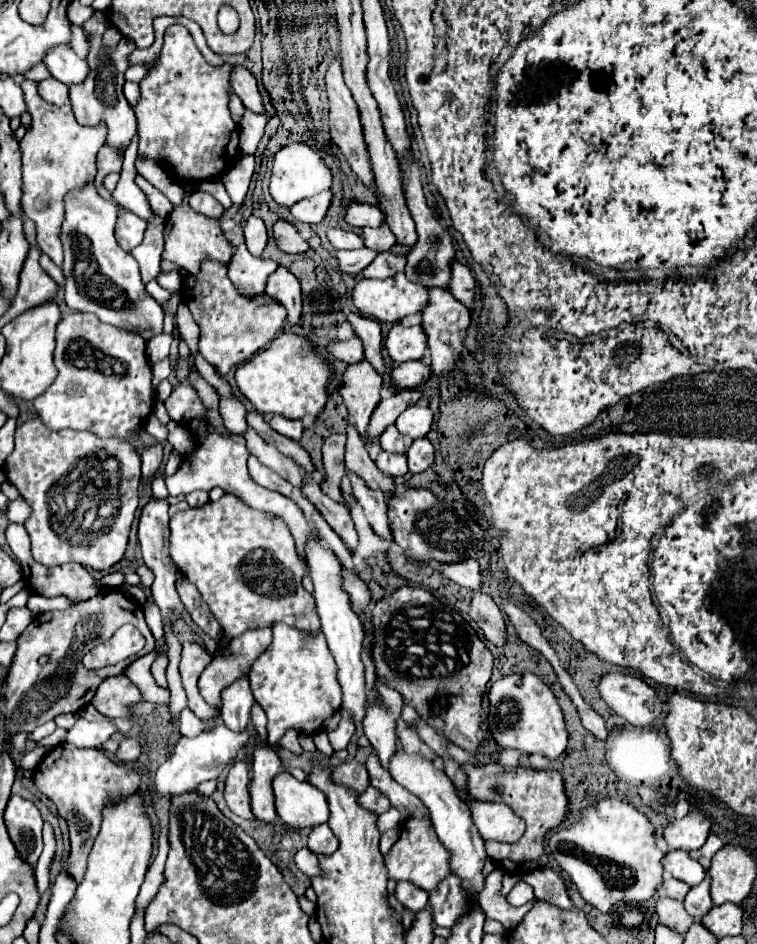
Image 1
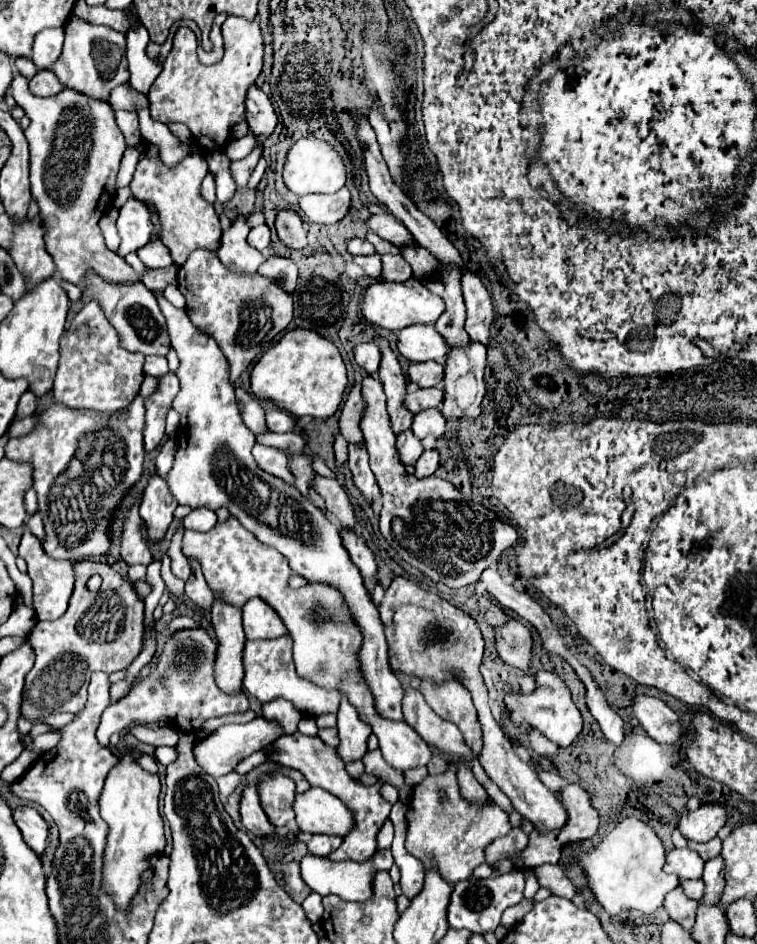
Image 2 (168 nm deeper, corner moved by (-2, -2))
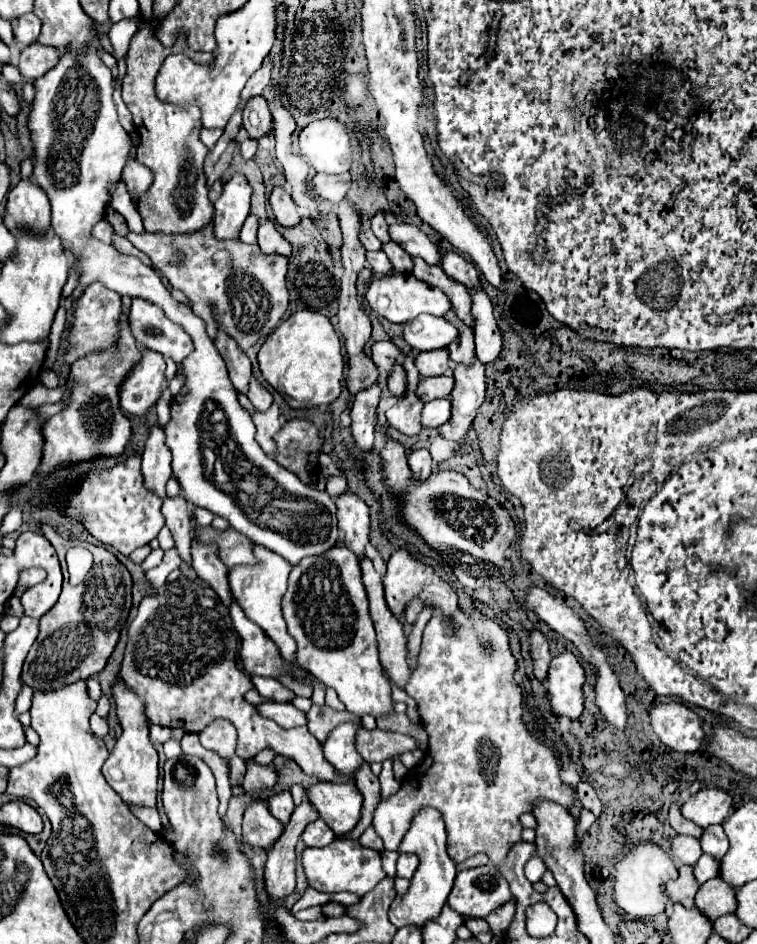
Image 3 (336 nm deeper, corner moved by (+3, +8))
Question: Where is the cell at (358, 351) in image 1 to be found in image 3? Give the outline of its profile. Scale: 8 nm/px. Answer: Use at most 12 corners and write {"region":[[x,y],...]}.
{"region":[[375,342],[371,358],[377,368],[391,370],[399,358],[393,342]]}

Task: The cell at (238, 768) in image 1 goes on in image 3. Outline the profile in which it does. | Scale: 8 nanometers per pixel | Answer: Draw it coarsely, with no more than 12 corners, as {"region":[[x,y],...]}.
{"region":[[255,798],[243,814],[243,842],[267,850],[283,824]]}

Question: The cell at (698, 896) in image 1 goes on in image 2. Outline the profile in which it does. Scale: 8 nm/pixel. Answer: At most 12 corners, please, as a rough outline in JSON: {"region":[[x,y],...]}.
{"region":[[710,858],[704,866],[706,894],[700,904],[720,902],[724,860]]}

